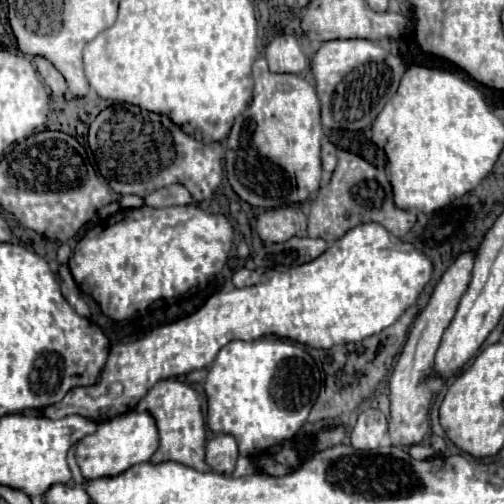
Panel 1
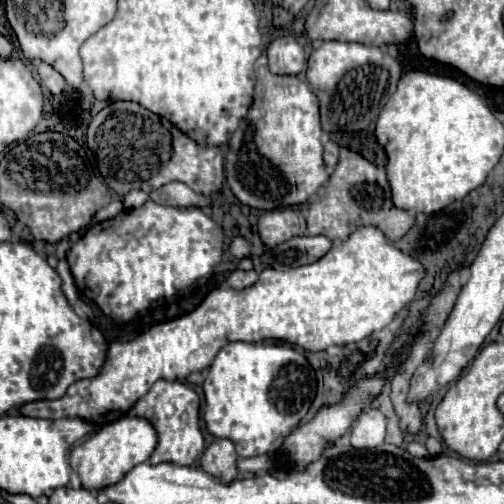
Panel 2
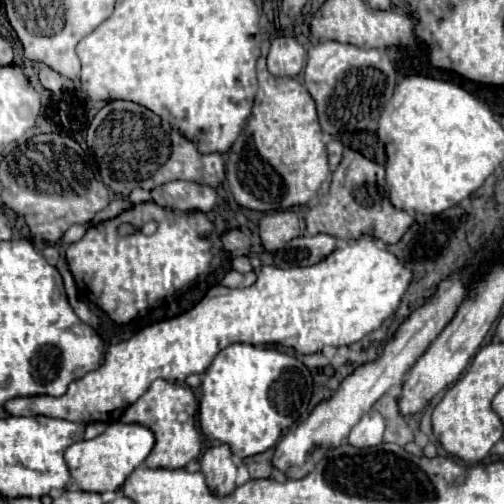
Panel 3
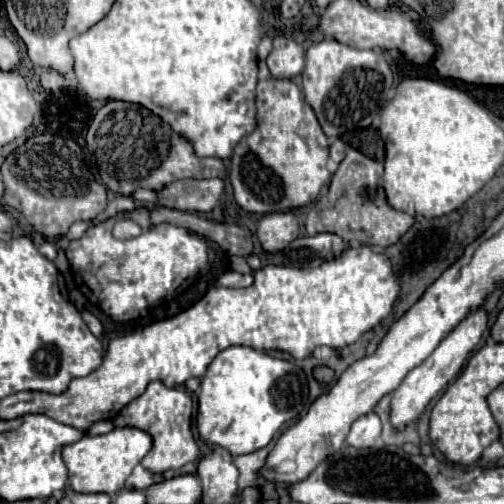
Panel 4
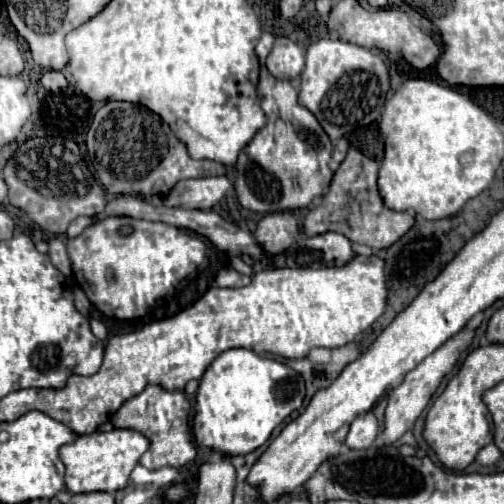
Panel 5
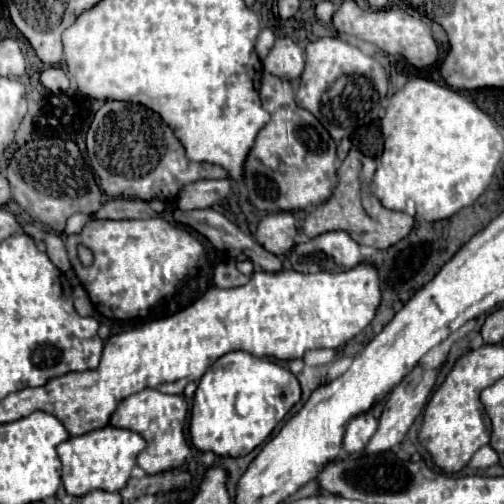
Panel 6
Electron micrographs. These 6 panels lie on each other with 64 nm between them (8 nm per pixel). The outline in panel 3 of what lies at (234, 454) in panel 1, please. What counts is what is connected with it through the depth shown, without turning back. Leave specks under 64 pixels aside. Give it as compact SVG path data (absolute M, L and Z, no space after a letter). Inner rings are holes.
M216 442L200 458L200 472L208 476L208 484L216 492L232 492L236 488L236 464L232 460L232 450L224 442Z

